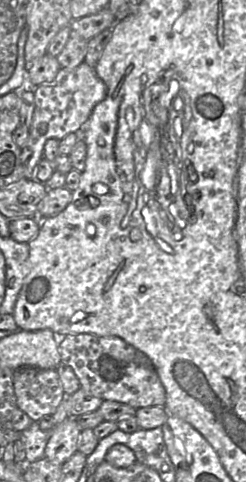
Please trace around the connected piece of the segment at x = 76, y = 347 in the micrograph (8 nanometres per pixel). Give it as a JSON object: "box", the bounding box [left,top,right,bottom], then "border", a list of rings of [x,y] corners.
{"box":[59,333,165,409],"border":[[[80,333],[59,338],[61,364],[71,367],[81,387],[102,400],[113,400],[136,409],[164,406],[165,387],[151,360],[120,337]]]}

